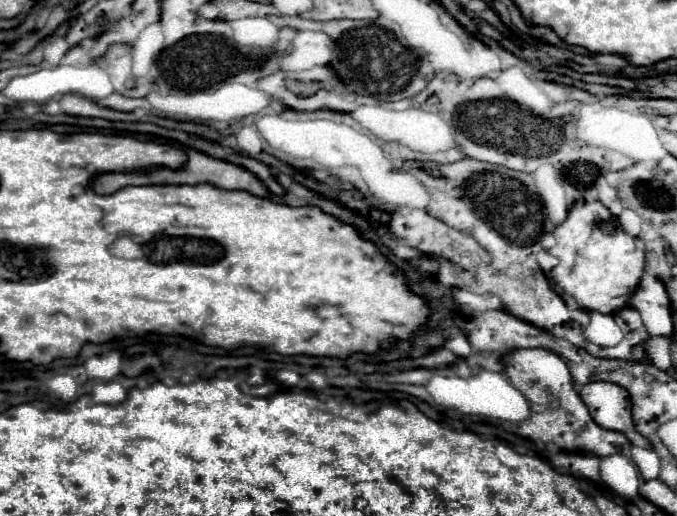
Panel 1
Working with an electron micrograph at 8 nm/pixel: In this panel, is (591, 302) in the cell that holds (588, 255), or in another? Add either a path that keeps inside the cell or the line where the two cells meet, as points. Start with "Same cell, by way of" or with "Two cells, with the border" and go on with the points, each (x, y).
Same cell, by way of (592, 278)

